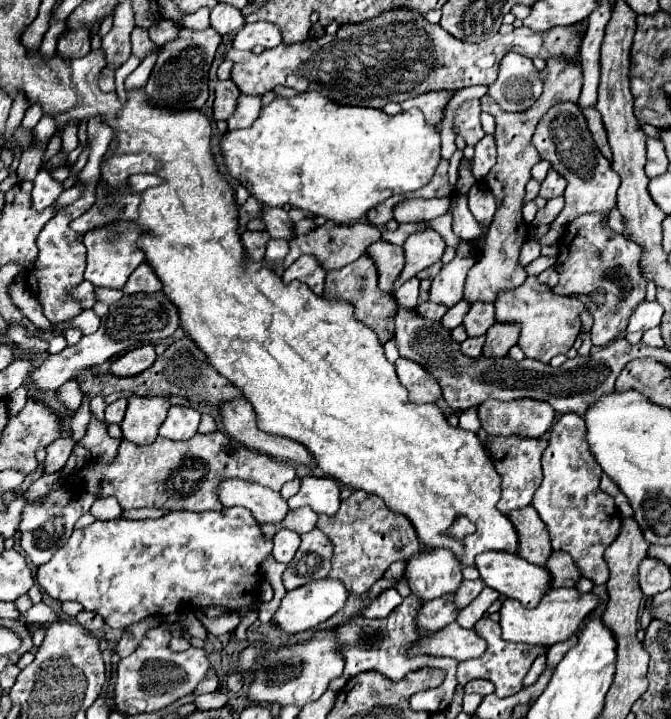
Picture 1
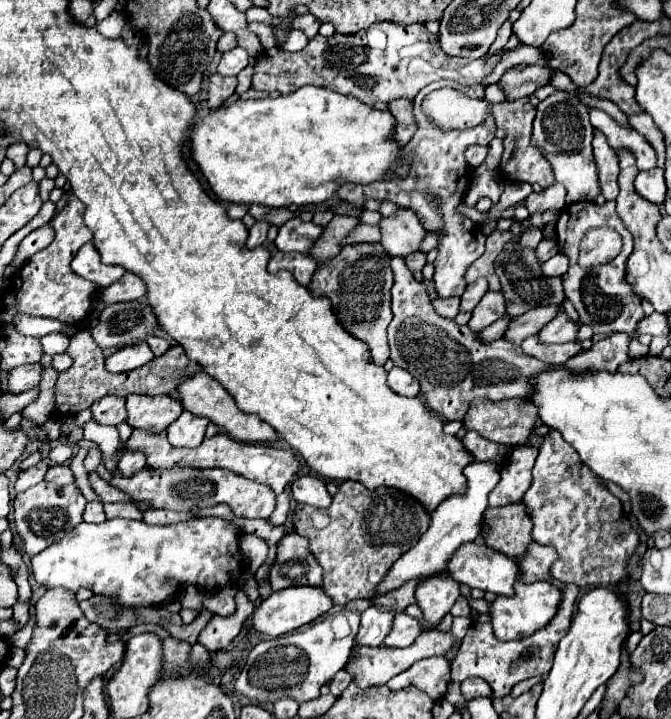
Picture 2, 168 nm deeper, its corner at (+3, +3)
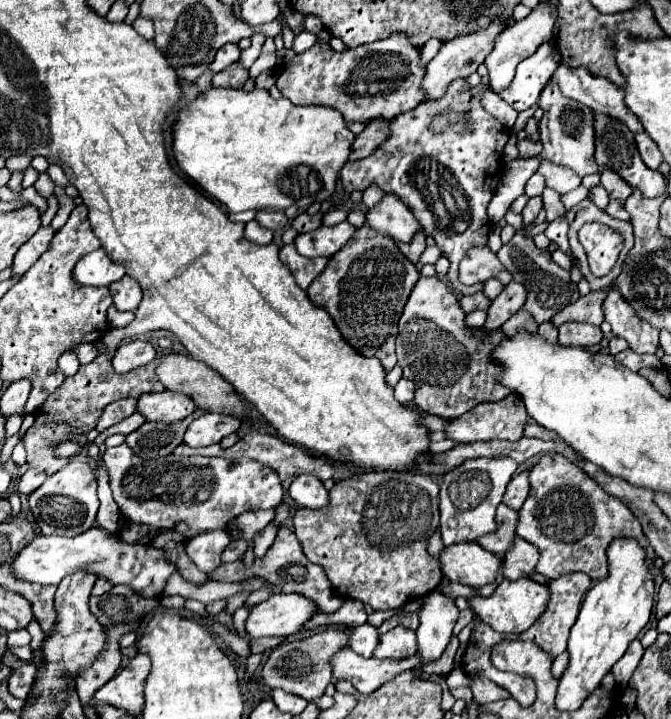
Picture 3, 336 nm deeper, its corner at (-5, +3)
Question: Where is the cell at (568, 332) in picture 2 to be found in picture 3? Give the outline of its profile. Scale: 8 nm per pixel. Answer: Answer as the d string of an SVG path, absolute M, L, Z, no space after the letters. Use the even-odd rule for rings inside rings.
M564 323L558 327L560 335L558 341L562 345L582 345L582 347L590 347L600 343L600 339L604 337L602 329L596 325L588 325L588 323Z

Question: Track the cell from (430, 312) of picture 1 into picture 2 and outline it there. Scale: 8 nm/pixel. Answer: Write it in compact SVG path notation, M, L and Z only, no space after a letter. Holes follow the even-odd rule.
M434 299L432 301L434 305L434 311L442 317L448 317L448 319L454 319L458 315L458 305L460 305L460 299Z

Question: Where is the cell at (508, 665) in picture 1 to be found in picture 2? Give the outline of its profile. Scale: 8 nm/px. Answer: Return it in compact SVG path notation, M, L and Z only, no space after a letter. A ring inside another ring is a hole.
M566 585L562 589L562 593L564 595L562 595L560 613L556 613L554 621L546 629L540 629L532 637L502 643L490 631L490 623L472 623L468 633L462 639L462 645L460 645L454 661L452 661L452 681L462 683L468 677L480 677L480 679L490 683L492 697L506 697L518 681L528 679L528 677L546 675L552 667L552 659L554 659L554 653L556 653L560 639L570 629L572 613L574 613L574 601L578 597L578 585Z

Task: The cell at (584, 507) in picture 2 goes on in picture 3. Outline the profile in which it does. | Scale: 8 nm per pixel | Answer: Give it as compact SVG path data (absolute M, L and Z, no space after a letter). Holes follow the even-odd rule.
M542 455L538 465L532 467L530 495L518 511L516 535L524 541L530 541L538 549L540 559L536 563L536 573L544 575L546 579L558 579L574 571L582 571L592 579L602 579L606 577L606 545L614 537L634 537L642 547L646 545L642 527L638 525L638 519L632 515L632 511L622 501L610 497L594 479L590 479L586 473L582 473L582 469L560 455Z

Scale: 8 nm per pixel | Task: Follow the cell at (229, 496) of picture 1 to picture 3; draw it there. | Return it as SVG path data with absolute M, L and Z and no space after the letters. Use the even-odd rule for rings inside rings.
M126 443L118 447L110 447L102 453L102 461L108 469L110 487L114 491L114 501L130 523L142 523L156 529L174 529L176 525L184 523L188 527L186 539L192 539L200 533L226 529L226 525L244 511L256 509L272 509L282 503L282 485L278 473L266 465L260 465L254 459L238 459L228 461L222 457L178 457L166 455L156 459L140 459Z

